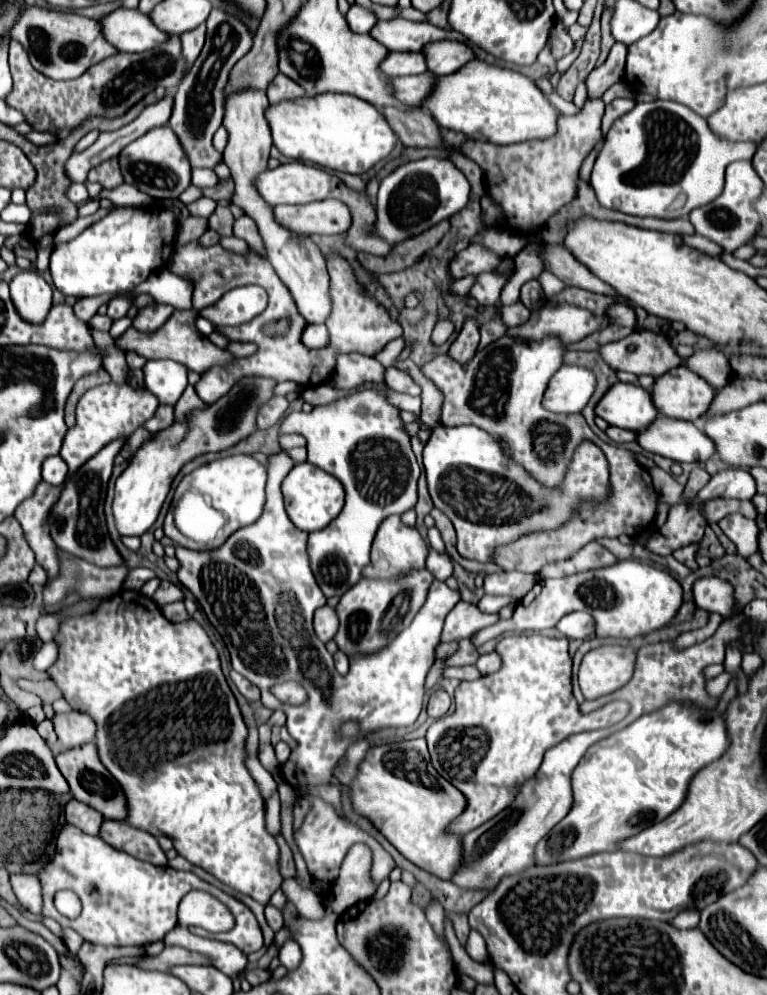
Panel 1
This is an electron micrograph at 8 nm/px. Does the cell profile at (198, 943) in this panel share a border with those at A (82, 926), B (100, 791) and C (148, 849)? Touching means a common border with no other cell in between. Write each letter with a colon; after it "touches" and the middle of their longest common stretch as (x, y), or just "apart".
A: touches (219, 940)
B: apart
C: apart

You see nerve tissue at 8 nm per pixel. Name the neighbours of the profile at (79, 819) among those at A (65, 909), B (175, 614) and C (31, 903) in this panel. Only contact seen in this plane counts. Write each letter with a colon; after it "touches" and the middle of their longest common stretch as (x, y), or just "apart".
A: apart
B: apart
C: apart

